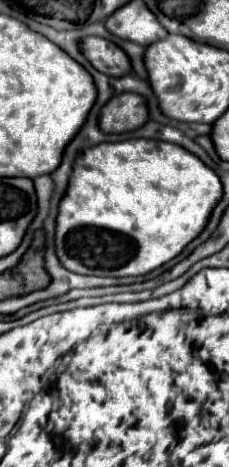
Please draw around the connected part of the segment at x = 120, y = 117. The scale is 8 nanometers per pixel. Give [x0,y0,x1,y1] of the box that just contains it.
[99,93,149,133]

